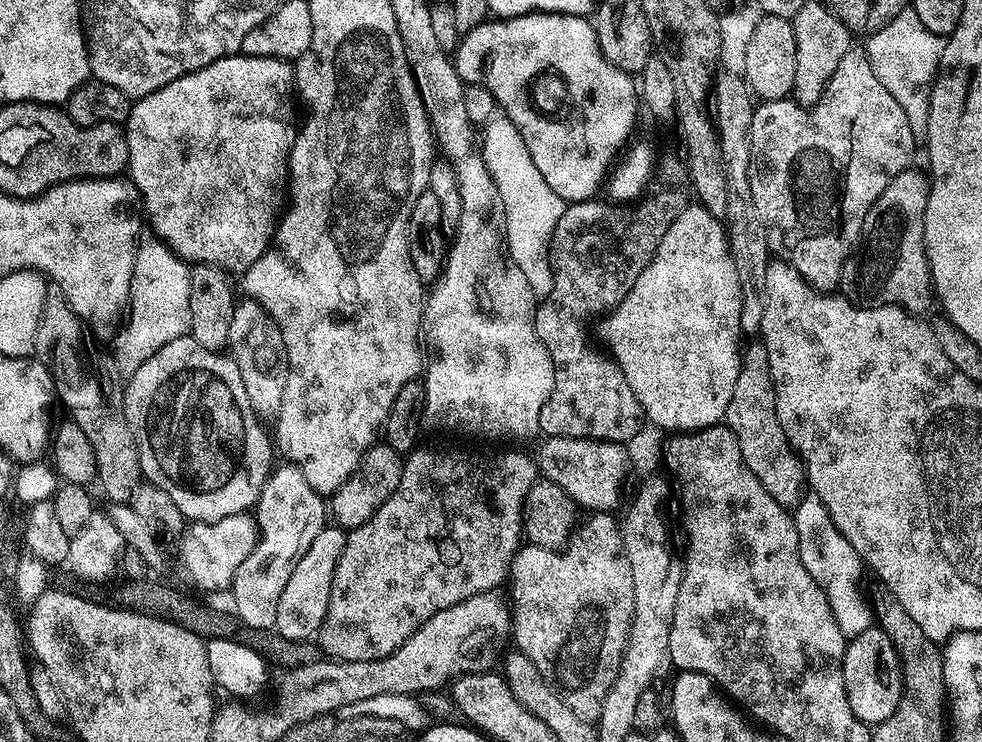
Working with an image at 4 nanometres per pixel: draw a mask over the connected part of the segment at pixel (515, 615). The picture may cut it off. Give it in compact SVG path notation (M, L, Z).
M598 512L589 515L589 517L589 520L584 524L584 529L582 529L582 524L579 531L569 539L567 545L559 550L554 548L539 548L536 544L528 544L521 547L515 558L512 559L512 569L510 572L511 583L516 583L516 604L514 600L514 607L511 609L511 614L512 636L514 637L514 641L516 640L515 647L519 652L526 654L526 658L530 658L530 662L534 662L534 666L540 672L540 675L553 688L559 691L561 698L579 716L596 718L599 717L602 710L602 702L606 702L606 694L610 694L610 690L614 686L614 678L618 678L618 670L624 657L624 647L628 641L628 631L632 625L632 611L634 610L634 578L630 574L630 562L628 561L627 554L624 552L624 534L621 531L621 521L610 512Z

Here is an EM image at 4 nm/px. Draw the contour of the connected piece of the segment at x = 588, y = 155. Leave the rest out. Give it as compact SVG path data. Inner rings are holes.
M531 12L525 16L489 18L474 30L470 30L463 35L454 53L456 73L462 78L467 77L467 72L472 75L472 78L479 77L476 75L480 72L480 56L488 56L484 60L484 77L482 77L484 87L490 90L490 94L494 94L499 111L503 115L508 116L510 122L514 122L514 126L518 126L522 138L530 150L530 156L534 158L534 166L538 166L542 178L548 180L550 190L554 190L554 194L561 196L565 202L593 199L599 193L596 192L599 188L601 191L602 185L609 175L610 165L617 159L621 149L629 143L628 135L636 128L636 102L638 106L637 81L629 73L623 72L618 66L611 64L602 54L593 21L582 16L567 16L566 14L558 14L557 12Z

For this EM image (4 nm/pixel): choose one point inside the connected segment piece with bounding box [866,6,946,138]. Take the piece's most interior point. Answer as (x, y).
(906, 57)

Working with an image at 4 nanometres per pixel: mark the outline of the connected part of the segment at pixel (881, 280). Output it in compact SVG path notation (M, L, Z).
M909 170L895 176L866 214L862 247L859 249L860 261L857 262L856 273L852 276L853 293L851 292L861 305L881 308L887 304L897 304L899 308L906 308L913 314L924 314L934 304L932 271L928 265L928 251L924 241L924 208L928 205L930 180L921 172Z

